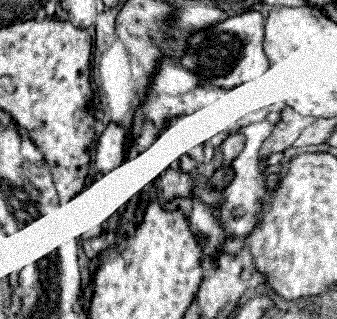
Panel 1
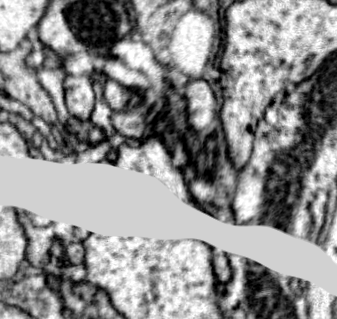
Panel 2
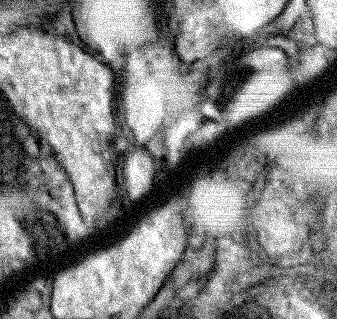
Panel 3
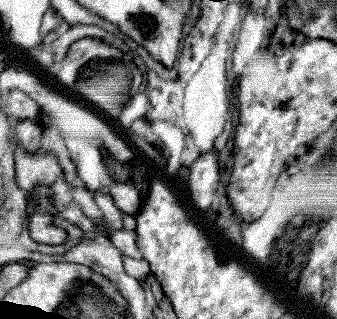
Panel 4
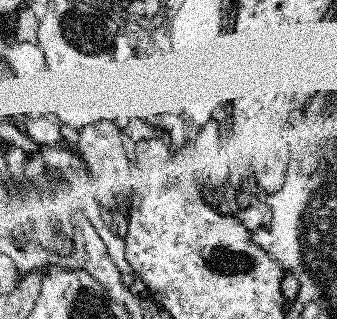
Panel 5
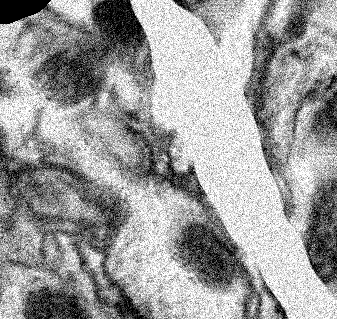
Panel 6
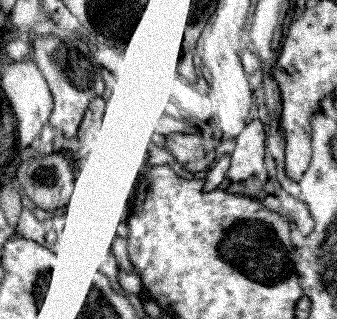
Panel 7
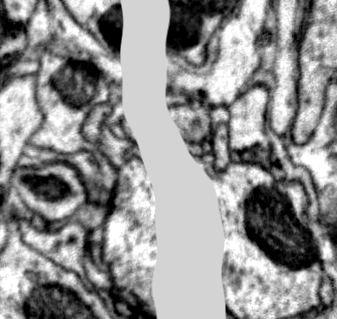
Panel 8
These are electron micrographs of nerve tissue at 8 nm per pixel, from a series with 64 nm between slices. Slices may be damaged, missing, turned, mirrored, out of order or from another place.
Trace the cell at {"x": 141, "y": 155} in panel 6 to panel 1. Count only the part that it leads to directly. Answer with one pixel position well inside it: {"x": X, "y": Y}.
{"x": 170, "y": 183}

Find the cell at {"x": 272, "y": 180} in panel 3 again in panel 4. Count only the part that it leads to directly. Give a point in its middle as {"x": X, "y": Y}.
{"x": 43, "y": 232}

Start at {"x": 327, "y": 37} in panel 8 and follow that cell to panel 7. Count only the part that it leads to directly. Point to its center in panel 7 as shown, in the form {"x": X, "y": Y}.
{"x": 323, "y": 45}

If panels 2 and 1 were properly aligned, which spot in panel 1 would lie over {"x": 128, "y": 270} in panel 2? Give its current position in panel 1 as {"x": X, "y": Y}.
{"x": 165, "y": 293}

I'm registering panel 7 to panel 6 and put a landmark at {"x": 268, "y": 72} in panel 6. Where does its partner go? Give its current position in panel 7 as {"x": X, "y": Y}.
{"x": 267, "y": 96}

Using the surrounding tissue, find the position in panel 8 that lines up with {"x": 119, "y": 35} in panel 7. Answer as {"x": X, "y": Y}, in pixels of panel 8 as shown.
{"x": 177, "y": 36}

